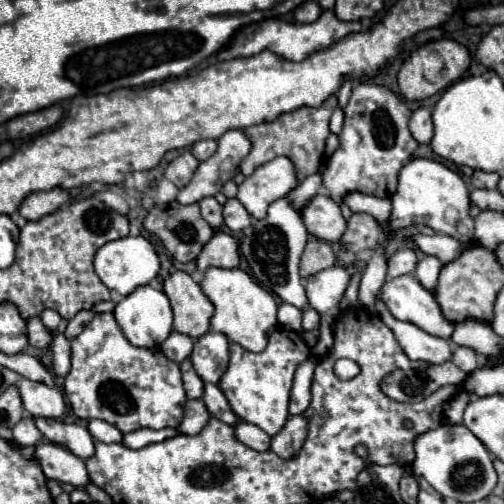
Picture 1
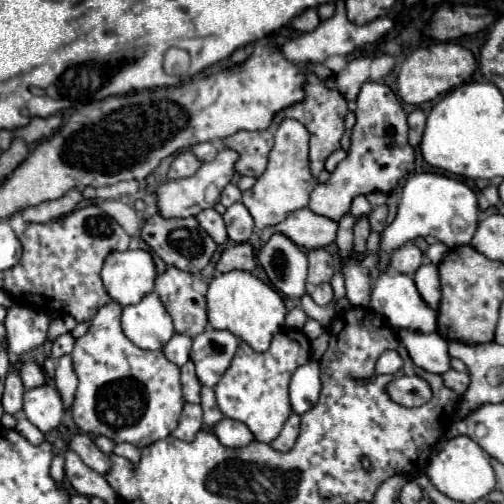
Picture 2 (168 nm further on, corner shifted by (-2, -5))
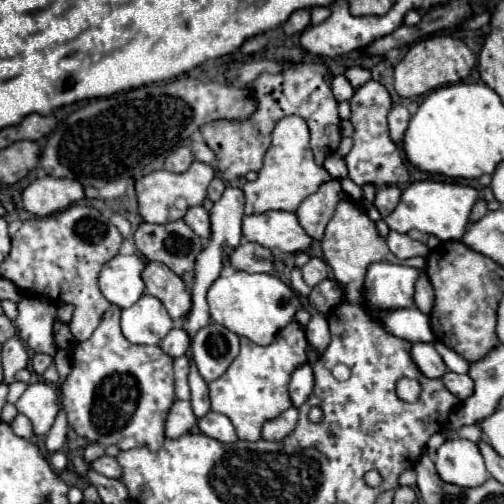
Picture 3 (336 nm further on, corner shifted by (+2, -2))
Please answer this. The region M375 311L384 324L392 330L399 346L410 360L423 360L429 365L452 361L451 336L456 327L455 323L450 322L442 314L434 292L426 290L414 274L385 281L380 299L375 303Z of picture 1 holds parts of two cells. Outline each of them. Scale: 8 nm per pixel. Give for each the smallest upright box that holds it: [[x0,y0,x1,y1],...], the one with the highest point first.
[[380,274,456,342],[375,299,452,365]]

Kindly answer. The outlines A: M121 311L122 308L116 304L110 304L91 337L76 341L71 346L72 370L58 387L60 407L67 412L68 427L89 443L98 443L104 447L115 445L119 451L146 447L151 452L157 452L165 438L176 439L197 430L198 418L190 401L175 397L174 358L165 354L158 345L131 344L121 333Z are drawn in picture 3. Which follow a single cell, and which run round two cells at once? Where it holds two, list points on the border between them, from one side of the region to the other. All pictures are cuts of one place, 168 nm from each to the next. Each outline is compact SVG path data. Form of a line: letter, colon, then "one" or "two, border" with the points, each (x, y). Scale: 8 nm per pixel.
A: two, border (175, 398), (166, 413), (164, 423), (164, 435), (166, 437)

